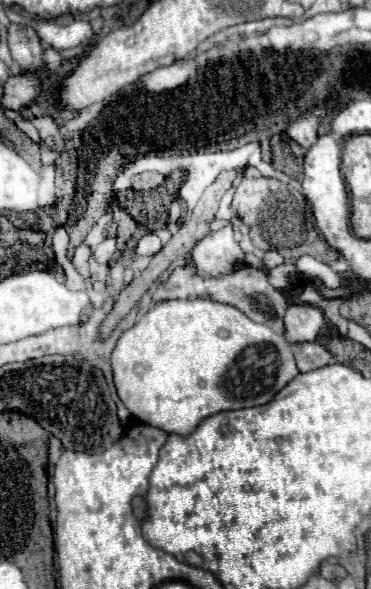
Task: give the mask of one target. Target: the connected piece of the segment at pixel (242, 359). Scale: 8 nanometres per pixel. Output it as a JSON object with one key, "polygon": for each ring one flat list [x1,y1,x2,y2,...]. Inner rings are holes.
{"polygon":[[167,300,155,304,133,328,121,334,111,354,111,368,117,394,125,408,139,422,179,436,191,434,213,414,267,404,299,374,291,346,281,334,249,320,237,308,213,300]]}

